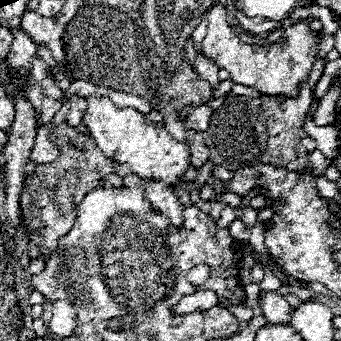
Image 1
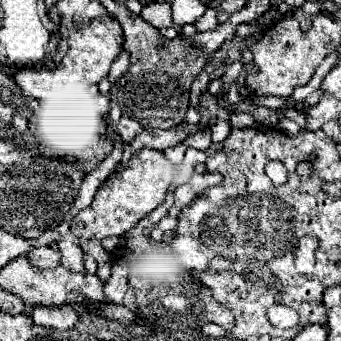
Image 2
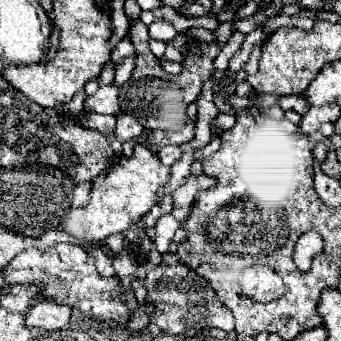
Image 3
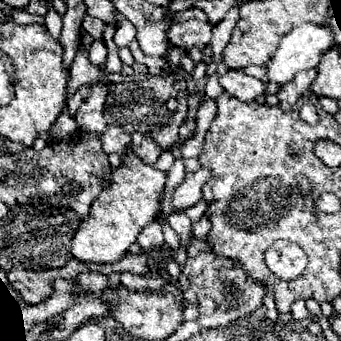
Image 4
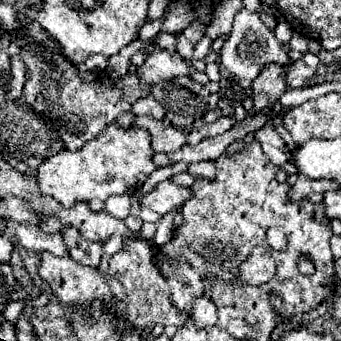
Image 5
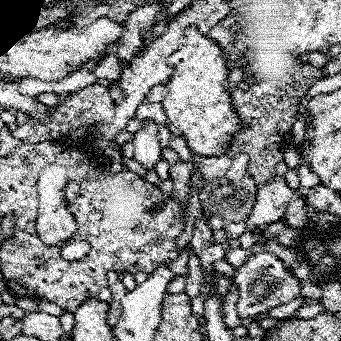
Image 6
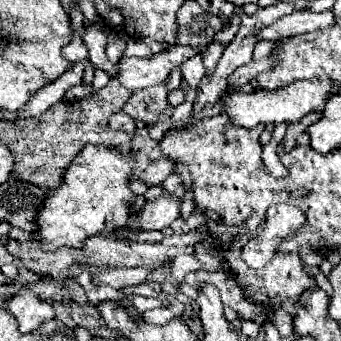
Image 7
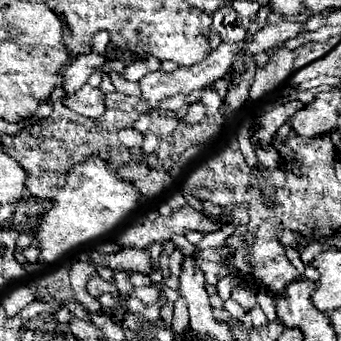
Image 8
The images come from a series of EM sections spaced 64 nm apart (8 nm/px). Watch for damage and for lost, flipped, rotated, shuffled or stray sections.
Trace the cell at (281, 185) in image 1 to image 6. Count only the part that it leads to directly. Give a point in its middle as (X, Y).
(177, 339)

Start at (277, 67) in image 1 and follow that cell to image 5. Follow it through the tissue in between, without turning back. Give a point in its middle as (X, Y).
(116, 23)

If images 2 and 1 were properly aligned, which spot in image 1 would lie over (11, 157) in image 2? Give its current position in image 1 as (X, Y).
(138, 14)

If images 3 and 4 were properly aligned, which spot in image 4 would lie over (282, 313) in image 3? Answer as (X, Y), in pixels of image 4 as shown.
(315, 280)

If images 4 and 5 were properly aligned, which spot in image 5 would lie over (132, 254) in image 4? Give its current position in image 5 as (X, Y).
(87, 211)

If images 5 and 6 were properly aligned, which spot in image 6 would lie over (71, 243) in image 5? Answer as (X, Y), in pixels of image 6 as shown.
(130, 54)

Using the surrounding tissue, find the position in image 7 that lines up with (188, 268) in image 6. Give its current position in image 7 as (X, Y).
(232, 93)

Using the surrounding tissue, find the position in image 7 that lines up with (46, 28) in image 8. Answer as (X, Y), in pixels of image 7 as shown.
(37, 17)

